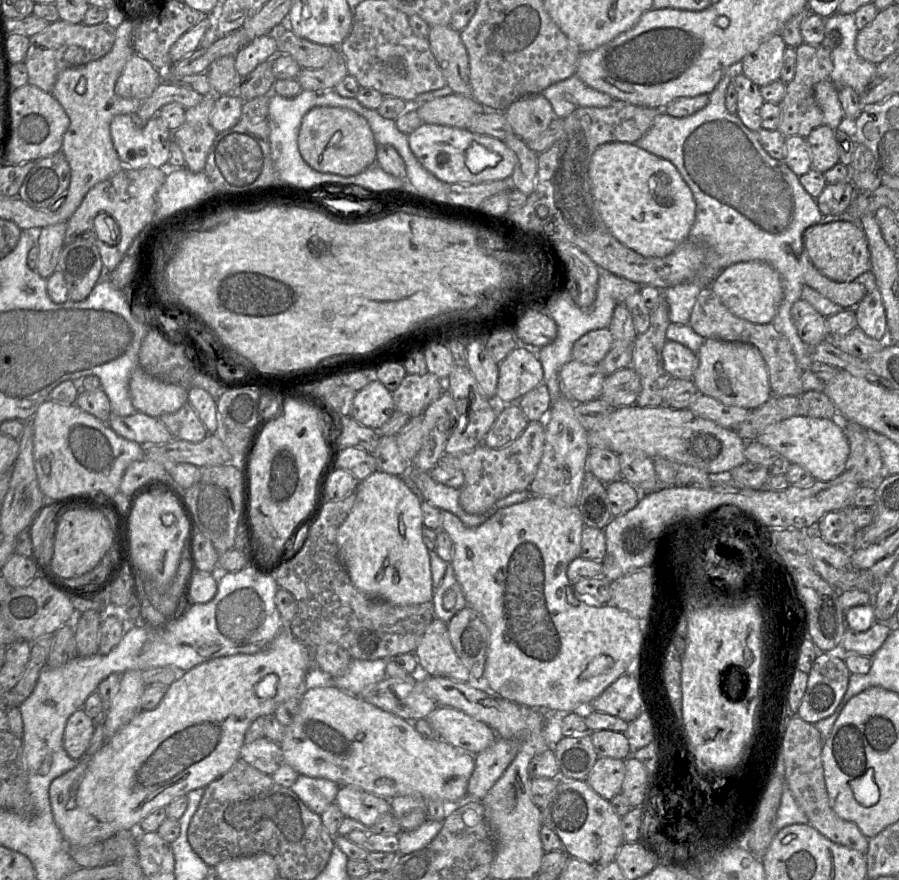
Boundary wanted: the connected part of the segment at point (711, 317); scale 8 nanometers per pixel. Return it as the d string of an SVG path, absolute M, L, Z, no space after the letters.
M705 287L693 307L689 325L705 339L741 342L755 346L761 353L767 368L771 395L800 396L803 394L802 373L787 338L777 332L772 324L754 324L733 315L710 287Z

